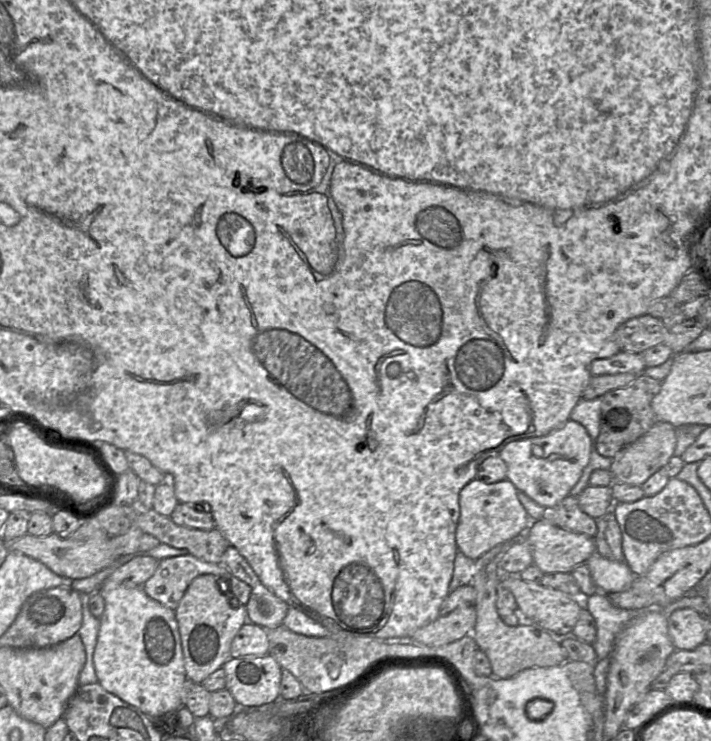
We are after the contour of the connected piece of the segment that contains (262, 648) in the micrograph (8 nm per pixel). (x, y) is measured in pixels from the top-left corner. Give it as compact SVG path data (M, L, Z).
M252 622L245 623L234 637L231 658L266 655L269 652L268 630Z

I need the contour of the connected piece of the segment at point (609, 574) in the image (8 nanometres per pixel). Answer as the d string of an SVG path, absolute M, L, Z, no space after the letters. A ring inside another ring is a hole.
M597 551L585 564L598 591L605 594L627 590L636 578L625 561L604 558Z

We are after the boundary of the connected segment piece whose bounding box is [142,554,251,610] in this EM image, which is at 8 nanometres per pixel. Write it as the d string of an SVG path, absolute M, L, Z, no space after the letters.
M191 554L173 556L160 560L155 573L144 583L142 588L150 598L171 610L175 610L190 583L202 574L215 576L220 586L224 586L224 581L228 582L228 587L238 599L238 602L241 605L247 604L251 594L251 588L248 584L233 576L223 565L205 562Z

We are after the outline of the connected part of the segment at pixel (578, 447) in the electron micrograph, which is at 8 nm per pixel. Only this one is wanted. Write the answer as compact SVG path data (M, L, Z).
M571 419L545 436L512 441L499 452L507 466L507 480L544 508L557 505L570 494L589 463L590 454L591 438L587 430Z

